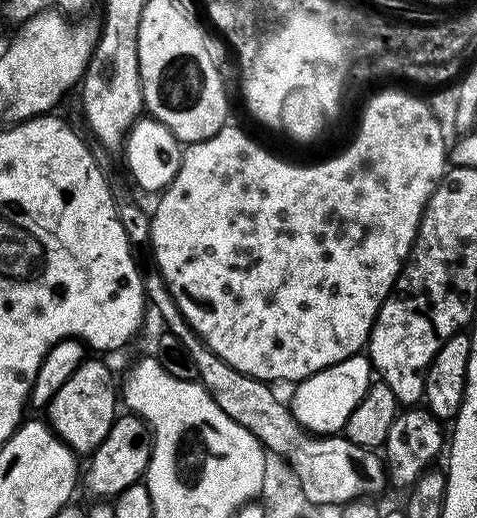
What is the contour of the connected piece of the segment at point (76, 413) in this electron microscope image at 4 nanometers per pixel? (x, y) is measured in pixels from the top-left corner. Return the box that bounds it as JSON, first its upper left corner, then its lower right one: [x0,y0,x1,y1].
[45,358,117,454]

